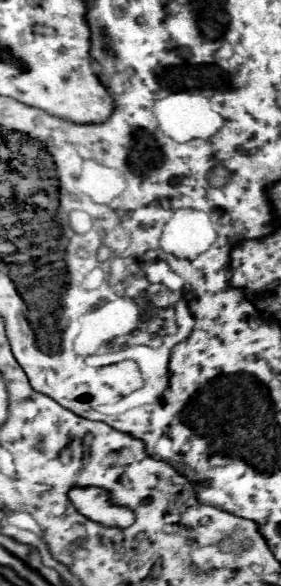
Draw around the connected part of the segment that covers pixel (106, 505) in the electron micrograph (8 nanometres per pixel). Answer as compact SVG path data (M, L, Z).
M76 487L68 493L74 507L88 519L106 527L128 527L134 523L134 513L128 507L116 507L110 503L110 495L98 487Z

